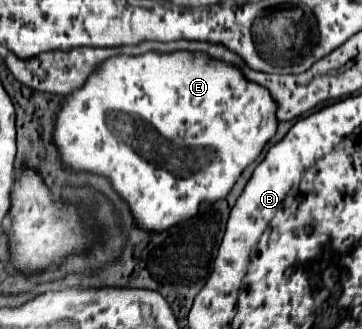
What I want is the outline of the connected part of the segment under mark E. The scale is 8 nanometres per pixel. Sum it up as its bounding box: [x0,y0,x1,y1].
[53,52,277,232]

